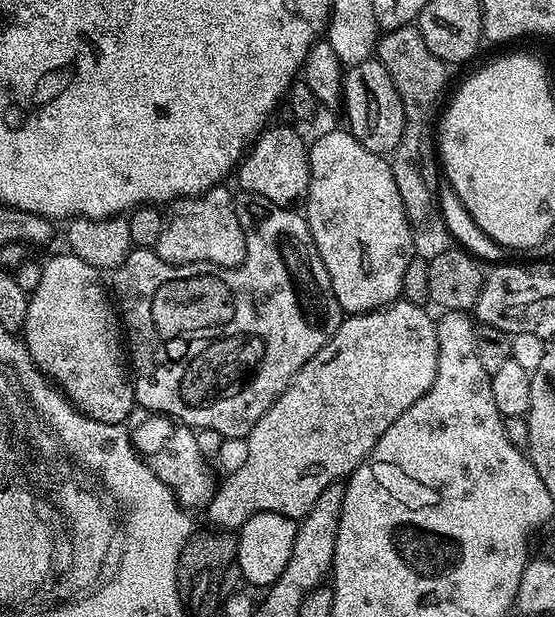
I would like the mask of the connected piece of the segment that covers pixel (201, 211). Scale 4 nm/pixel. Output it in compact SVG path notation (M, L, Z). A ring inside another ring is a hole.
M225 185L212 187L192 199L174 199L167 211L163 234L156 253L168 263L210 263L220 267L237 267L245 260L247 241L243 225L235 213L235 195Z

